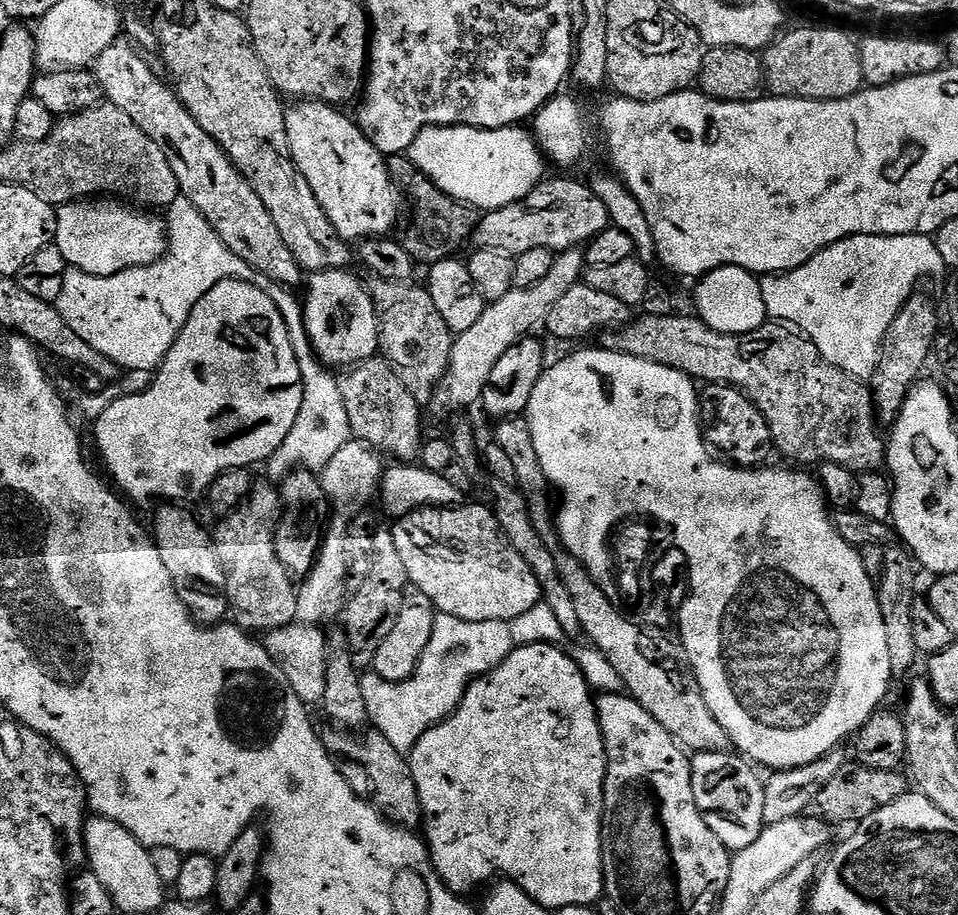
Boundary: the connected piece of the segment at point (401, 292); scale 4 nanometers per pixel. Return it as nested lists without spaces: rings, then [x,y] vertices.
[[[379,278],[373,279],[373,284],[370,284],[370,291],[372,293],[372,300],[376,304],[376,314],[380,318],[380,347],[379,351],[382,353],[383,359],[389,360],[393,368],[396,369],[398,378],[402,378],[402,382],[406,382],[406,386],[411,390],[416,397],[425,398],[436,388],[436,383],[438,385],[445,379],[448,375],[448,364],[451,362],[451,350],[452,343],[454,341],[454,334],[446,326],[446,322],[442,322],[442,314],[438,314],[438,310],[434,307],[434,298],[430,298],[427,287],[421,286],[420,288],[416,285],[416,282],[409,282],[406,280],[382,280]]]

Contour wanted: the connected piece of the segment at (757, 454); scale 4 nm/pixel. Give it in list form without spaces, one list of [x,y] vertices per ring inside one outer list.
[[[709,383],[708,388],[699,393],[700,418],[704,438],[725,461],[742,468],[759,468],[769,463],[768,455],[773,455],[774,445],[770,426],[758,410],[758,406],[741,388],[734,384]]]

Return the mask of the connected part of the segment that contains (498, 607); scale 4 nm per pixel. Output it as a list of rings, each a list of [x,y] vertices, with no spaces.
[[[464,502],[453,507],[415,507],[395,521],[396,528],[391,529],[391,534],[394,546],[398,546],[398,555],[406,565],[409,585],[422,590],[437,613],[450,614],[466,622],[510,622],[518,618],[518,614],[526,614],[526,610],[534,610],[534,606],[541,603],[540,583],[534,570],[526,566],[526,558],[514,550],[512,541],[500,525],[500,517],[485,504]]]

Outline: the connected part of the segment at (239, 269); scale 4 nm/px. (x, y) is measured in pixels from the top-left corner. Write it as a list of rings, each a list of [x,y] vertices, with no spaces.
[[[182,194],[166,210],[166,227],[168,250],[161,260],[155,260],[154,263],[141,268],[122,270],[113,276],[95,276],[77,268],[69,268],[68,273],[64,275],[62,294],[58,301],[62,318],[66,318],[70,330],[74,330],[78,338],[90,342],[94,350],[106,354],[106,358],[123,366],[125,371],[151,373],[159,368],[170,346],[174,346],[182,326],[186,326],[194,306],[198,306],[198,302],[202,302],[202,298],[210,294],[210,290],[214,290],[218,280],[252,282],[258,276],[253,267],[242,262],[242,258],[238,258],[238,254],[234,254],[234,250],[230,250],[226,242],[218,238],[218,234],[210,226],[210,222],[206,222],[198,206],[194,206],[194,202],[190,202]]]

